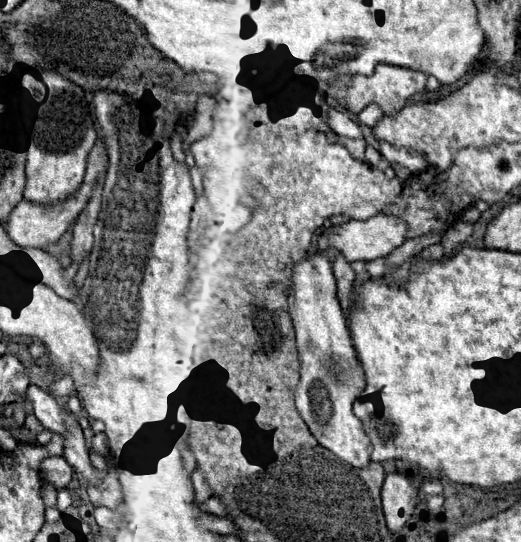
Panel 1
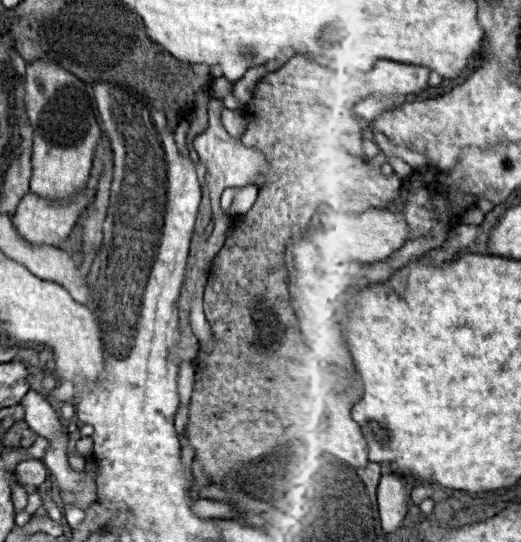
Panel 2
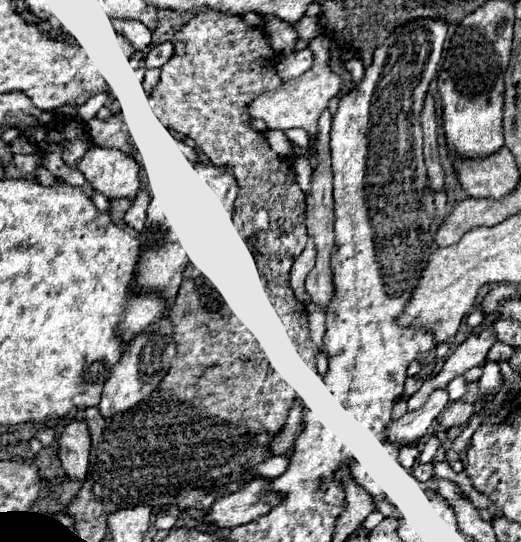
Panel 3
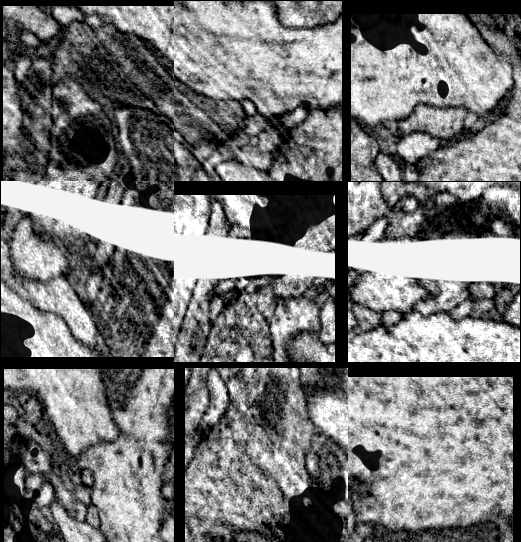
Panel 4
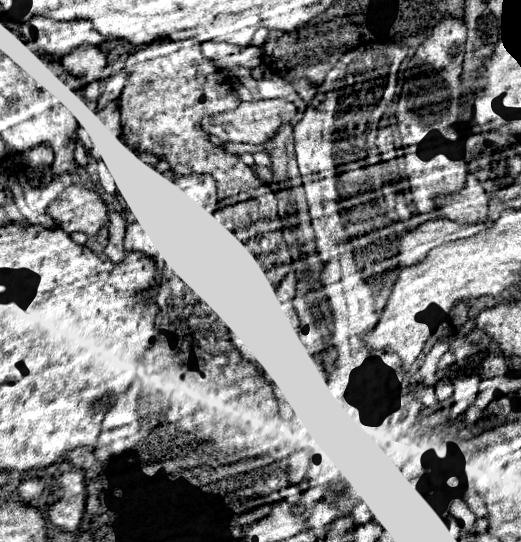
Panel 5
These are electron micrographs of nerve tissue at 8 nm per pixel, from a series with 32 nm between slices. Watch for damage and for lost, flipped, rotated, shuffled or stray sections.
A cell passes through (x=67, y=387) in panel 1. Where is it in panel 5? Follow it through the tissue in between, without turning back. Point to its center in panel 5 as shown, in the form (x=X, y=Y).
(x=488, y=265)

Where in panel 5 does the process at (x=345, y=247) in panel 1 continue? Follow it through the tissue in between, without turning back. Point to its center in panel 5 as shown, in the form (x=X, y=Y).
(x=79, y=210)

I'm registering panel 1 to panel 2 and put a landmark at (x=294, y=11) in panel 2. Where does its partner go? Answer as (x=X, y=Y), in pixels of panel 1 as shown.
(x=292, y=35)

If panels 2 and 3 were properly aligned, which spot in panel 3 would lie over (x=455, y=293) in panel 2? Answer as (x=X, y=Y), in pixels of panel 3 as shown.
(x=36, y=216)

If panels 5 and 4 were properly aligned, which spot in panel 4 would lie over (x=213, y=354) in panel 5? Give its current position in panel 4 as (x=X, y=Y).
(x=244, y=424)

